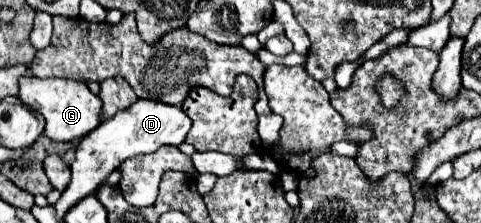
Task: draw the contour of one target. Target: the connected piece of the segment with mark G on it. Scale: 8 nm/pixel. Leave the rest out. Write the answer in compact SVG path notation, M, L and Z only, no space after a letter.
M21 78L19 80L19 98L29 108L37 110L45 118L45 136L55 142L81 140L91 130L101 124L101 100L91 94L83 82L65 80L65 78Z

